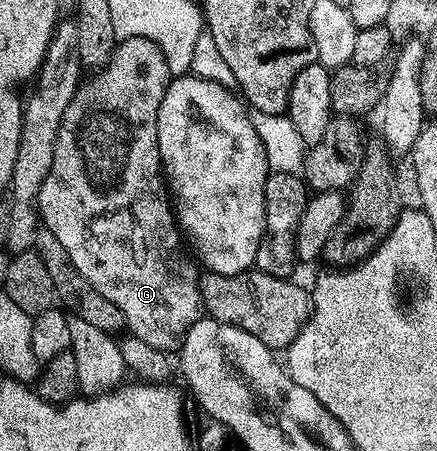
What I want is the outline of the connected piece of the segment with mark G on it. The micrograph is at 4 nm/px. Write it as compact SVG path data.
M132 38L117 44L116 50L107 65L97 74L98 79L85 95L84 101L77 99L70 103L66 115L62 119L62 127L58 131L58 139L54 147L54 163L50 167L50 175L46 175L46 183L42 183L42 191L36 200L36 207L40 211L40 219L45 230L52 232L52 237L57 246L70 255L70 263L82 271L85 279L98 291L98 295L106 295L118 311L122 311L127 332L133 337L142 339L150 347L158 347L165 351L172 351L179 346L183 336L194 322L202 316L200 304L200 277L196 273L197 266L193 258L180 250L182 234L174 216L170 194L166 188L164 174L160 168L160 152L158 151L158 107L162 103L164 93L168 89L170 74L167 63L160 48L152 41L144 38Z

